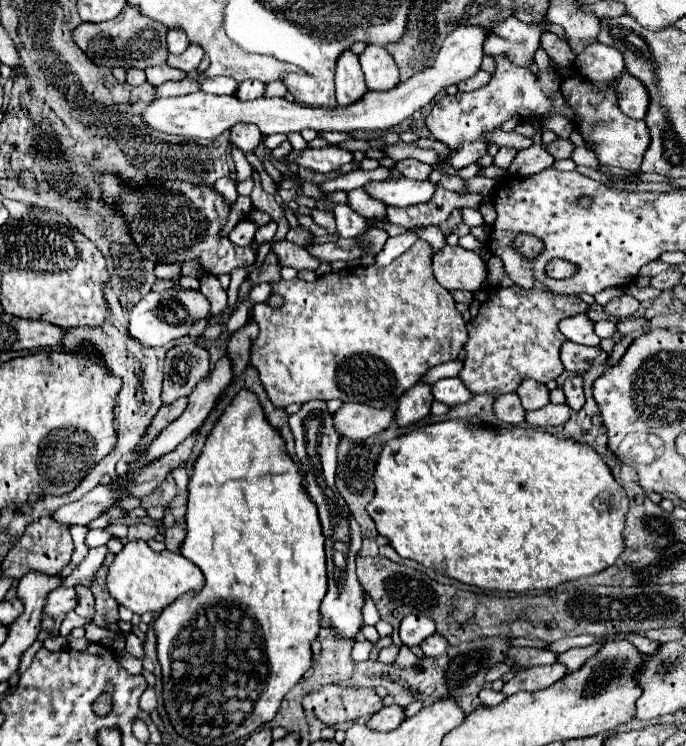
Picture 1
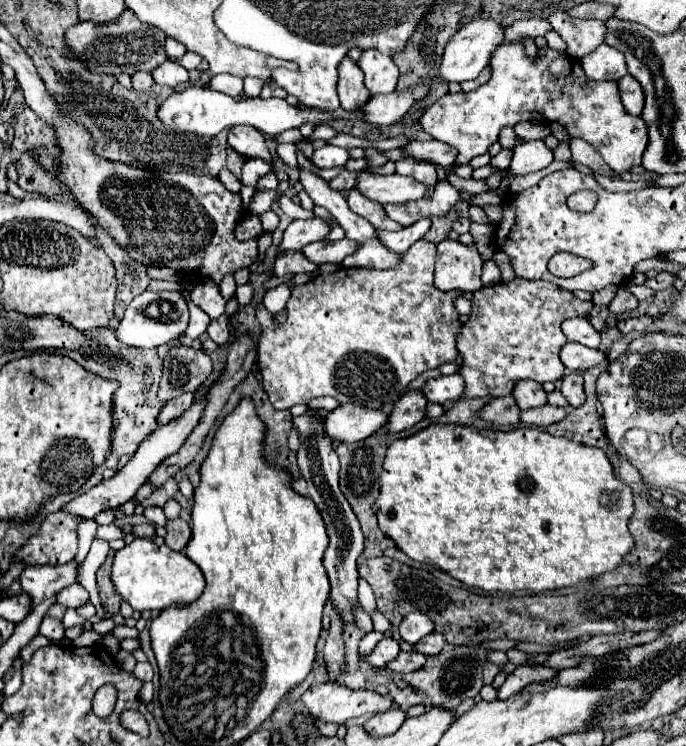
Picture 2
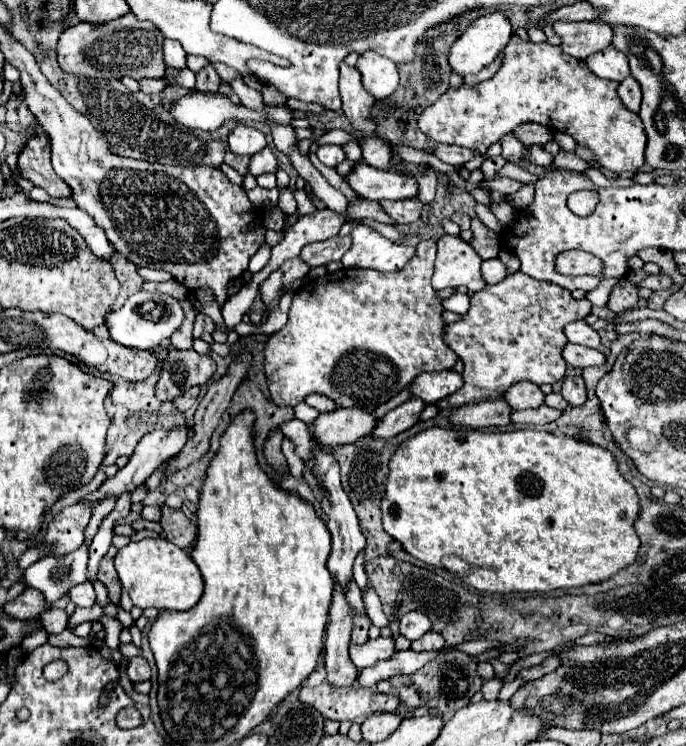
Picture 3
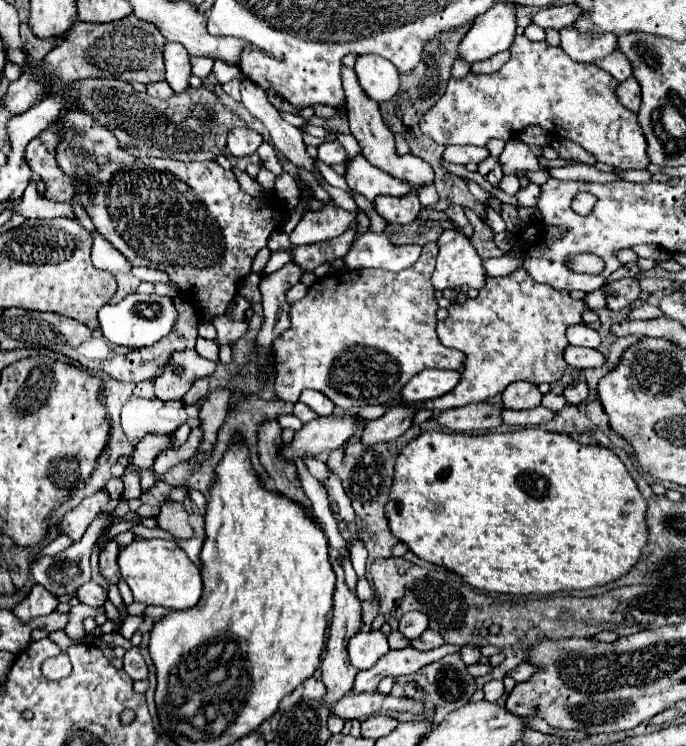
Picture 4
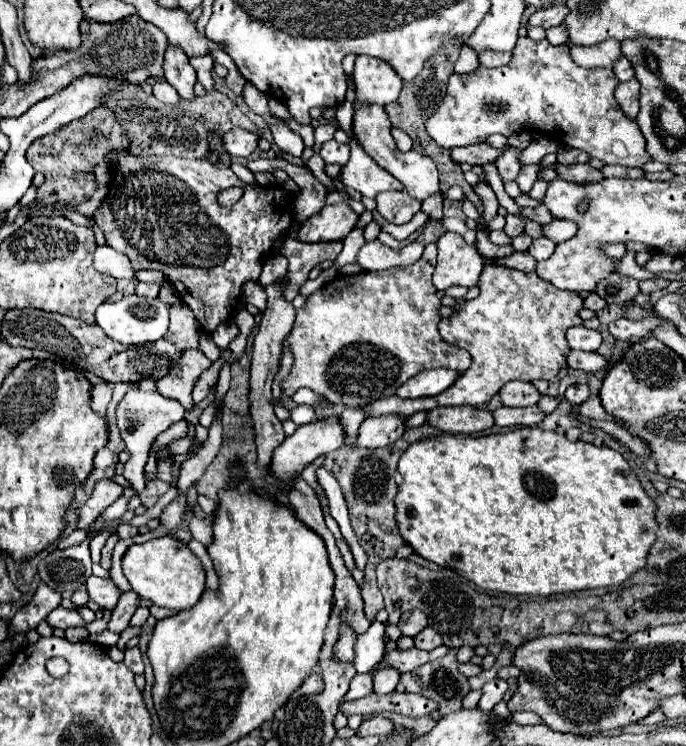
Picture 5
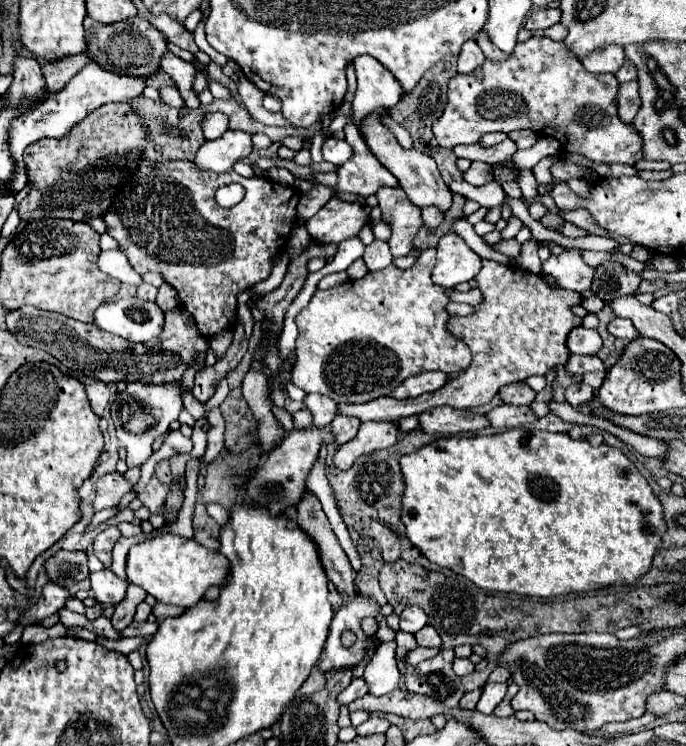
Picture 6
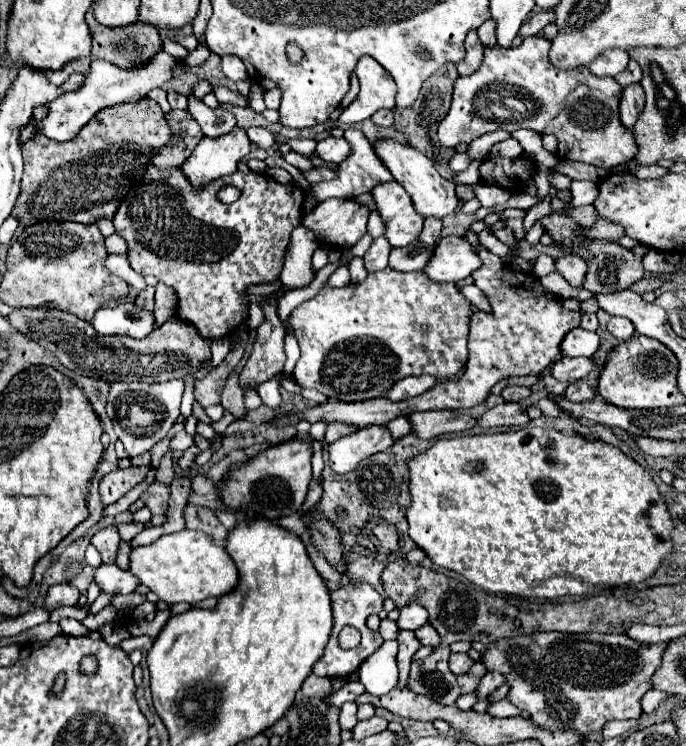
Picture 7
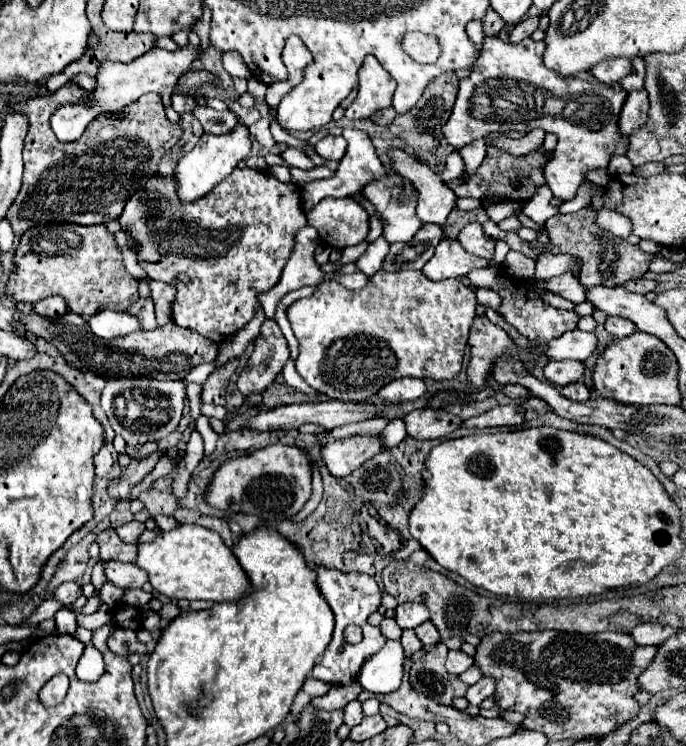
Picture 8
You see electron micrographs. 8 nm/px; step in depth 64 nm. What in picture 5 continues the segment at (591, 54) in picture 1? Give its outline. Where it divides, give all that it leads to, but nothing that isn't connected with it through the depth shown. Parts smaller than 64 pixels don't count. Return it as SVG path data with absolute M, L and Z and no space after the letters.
M620 56L620 60L616 60L612 70L614 70L614 74L618 76L620 82L634 78L634 68L632 68L632 64L630 64L630 60L626 56Z

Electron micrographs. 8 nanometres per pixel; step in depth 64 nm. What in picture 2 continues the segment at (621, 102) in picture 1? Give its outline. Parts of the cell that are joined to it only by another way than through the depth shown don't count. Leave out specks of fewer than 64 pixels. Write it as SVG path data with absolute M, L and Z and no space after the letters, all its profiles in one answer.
M626 74L618 82L618 88L620 88L620 98L624 104L624 110L630 112L632 116L640 116L642 108L644 108L644 92L640 88L640 82Z

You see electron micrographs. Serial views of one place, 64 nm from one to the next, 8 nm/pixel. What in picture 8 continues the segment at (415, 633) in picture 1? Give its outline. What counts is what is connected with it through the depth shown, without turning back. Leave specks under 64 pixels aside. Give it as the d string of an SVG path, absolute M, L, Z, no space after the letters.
M406 602L406 604L398 604L396 608L396 624L400 628L416 628L428 618L430 618L428 608L424 608L424 604L420 602Z

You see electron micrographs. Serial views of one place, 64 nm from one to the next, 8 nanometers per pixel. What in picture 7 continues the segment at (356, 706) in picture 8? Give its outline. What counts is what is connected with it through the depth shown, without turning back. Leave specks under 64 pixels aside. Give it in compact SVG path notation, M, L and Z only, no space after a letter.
M348 702L348 704L344 704L342 708L340 708L340 726L342 728L346 728L346 730L352 730L354 726L356 726L356 722L358 722L358 718L356 718L356 704L354 702Z

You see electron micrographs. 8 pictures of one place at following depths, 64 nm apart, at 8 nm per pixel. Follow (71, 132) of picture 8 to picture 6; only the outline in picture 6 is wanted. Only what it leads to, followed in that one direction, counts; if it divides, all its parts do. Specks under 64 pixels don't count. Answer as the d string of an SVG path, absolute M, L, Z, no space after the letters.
M92 62L92 64L86 64L58 94L48 96L48 100L44 100L44 104L36 104L36 108L32 108L32 112L12 120L12 124L8 126L8 138L10 138L10 152L12 152L12 158L16 164L16 176L12 176L12 180L8 180L8 192L12 192L16 196L20 190L24 190L28 186L28 174L26 174L24 158L22 158L26 146L44 138L44 134L46 134L46 138L62 138L64 134L68 134L68 130L74 124L82 122L92 110L96 110L108 102L126 102L134 96L142 94L142 90L144 90L142 78L114 74Z

